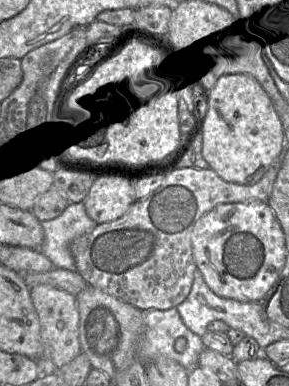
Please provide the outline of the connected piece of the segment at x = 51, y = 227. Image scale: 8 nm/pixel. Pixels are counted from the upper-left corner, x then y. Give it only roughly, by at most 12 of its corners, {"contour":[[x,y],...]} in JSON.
{"contour":[[84,203],[42,221],[39,251],[54,267],[76,271],[70,244],[98,225]]}

